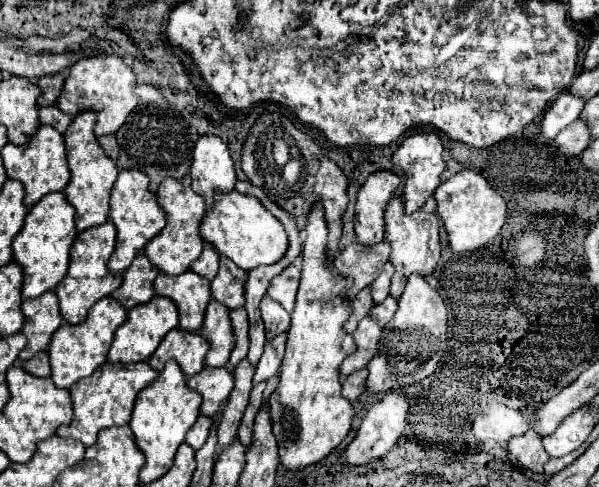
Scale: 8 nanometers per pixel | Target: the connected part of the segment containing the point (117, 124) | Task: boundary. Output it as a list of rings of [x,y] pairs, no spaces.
[[[117,54],[85,56],[71,66],[61,96],[57,98],[57,108],[69,116],[75,116],[85,110],[93,110],[97,114],[97,122],[93,130],[95,136],[115,134],[125,122],[125,118],[129,116],[129,112],[137,106],[135,84],[137,80],[133,70]]]

